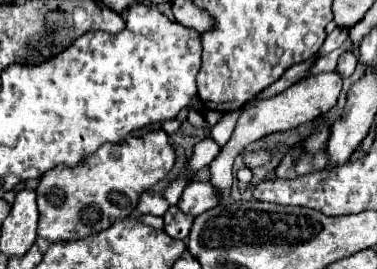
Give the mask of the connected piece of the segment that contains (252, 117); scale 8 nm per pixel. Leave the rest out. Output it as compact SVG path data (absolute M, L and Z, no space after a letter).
M324 72L318 76L310 76L304 78L300 82L296 82L294 86L290 86L288 90L284 90L282 94L276 94L268 100L258 100L250 106L246 106L240 114L240 120L236 124L236 130L232 134L232 138L222 146L220 154L210 162L210 182L216 186L218 194L220 194L220 204L226 204L230 200L230 190L232 190L232 164L236 160L236 156L252 142L264 138L266 134L272 132L282 132L282 130L290 130L296 128L300 124L306 124L322 114L326 114L338 100L342 90L342 76L338 76L336 72Z

